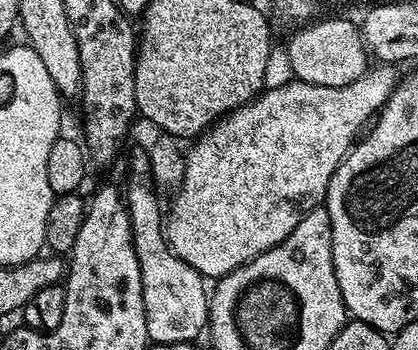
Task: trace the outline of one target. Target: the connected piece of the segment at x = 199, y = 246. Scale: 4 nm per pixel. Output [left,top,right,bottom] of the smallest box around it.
[166,64,398,280]

